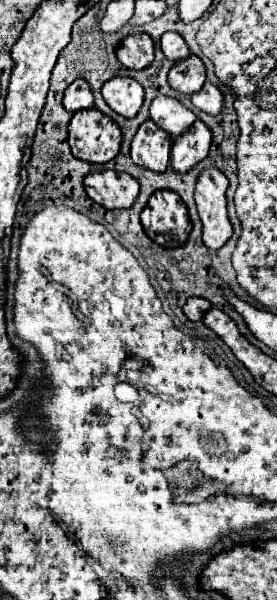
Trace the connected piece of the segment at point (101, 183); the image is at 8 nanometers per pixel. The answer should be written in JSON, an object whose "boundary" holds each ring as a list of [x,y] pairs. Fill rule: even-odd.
{"boundary":[[[96,171],[84,179],[84,189],[92,201],[106,209],[128,209],[138,199],[140,183],[128,173]]]}

